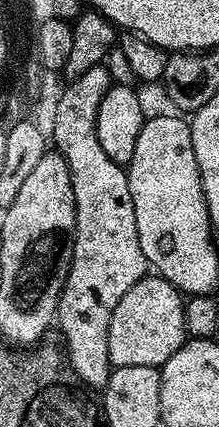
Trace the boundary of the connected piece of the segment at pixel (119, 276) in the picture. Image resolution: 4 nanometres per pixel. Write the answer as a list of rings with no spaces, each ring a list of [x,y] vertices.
[[[99,66],[80,74],[61,89],[57,103],[53,147],[68,162],[76,198],[76,230],[68,278],[62,287],[57,327],[62,327],[66,359],[72,370],[92,390],[106,387],[112,371],[108,358],[108,322],[116,302],[147,275],[148,265],[136,234],[136,210],[132,206],[126,168],[112,162],[96,138],[96,110],[112,87],[110,72]]]

